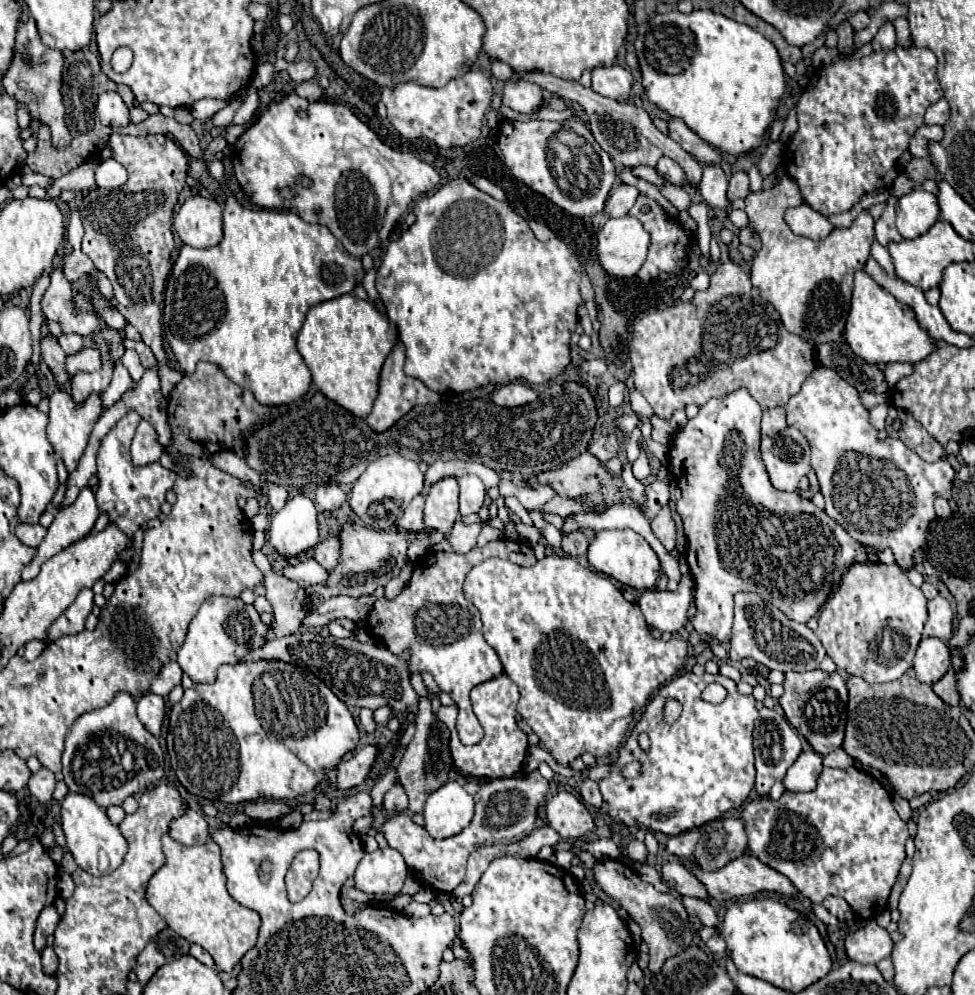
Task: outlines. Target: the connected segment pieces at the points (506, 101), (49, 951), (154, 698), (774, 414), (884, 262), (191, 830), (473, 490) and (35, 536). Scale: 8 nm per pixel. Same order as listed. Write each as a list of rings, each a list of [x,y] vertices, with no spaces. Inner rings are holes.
[[[525,79],[507,81],[501,95],[503,95],[503,105],[517,113],[529,113],[543,105],[541,87]]]
[[[45,946],[45,949],[41,954],[41,962],[43,965],[43,971],[46,974],[53,975],[56,973],[58,967],[58,959],[51,946]]]
[[[147,693],[137,701],[137,715],[139,721],[145,725],[147,731],[151,731],[155,737],[159,737],[163,719],[165,719],[165,701],[161,695]]]
[[[775,407],[775,409],[767,409],[763,411],[763,423],[761,423],[761,431],[765,435],[775,435],[781,429],[787,427],[786,413],[783,407]]]
[[[873,241],[873,245],[871,245],[871,255],[877,259],[877,263],[879,263],[891,277],[895,277],[895,273],[893,273],[893,263],[891,263],[891,257],[889,257],[889,251],[887,251],[879,241]]]
[[[185,807],[185,813],[169,823],[169,833],[183,845],[195,845],[209,839],[209,825],[201,813]]]
[[[465,475],[459,477],[459,507],[461,515],[471,515],[477,513],[485,501],[485,487],[477,475]]]
[[[19,523],[19,525],[17,525],[17,529],[15,529],[15,533],[17,533],[17,537],[19,537],[19,541],[21,541],[21,543],[25,543],[25,545],[29,545],[29,547],[39,547],[39,543],[43,541],[43,537],[45,537],[47,529],[45,529],[45,527],[41,527],[39,523],[37,523],[37,525]]]

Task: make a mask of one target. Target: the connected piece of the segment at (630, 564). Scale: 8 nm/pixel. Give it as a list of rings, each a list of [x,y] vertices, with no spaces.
[[[611,529],[611,531],[597,531],[587,549],[589,567],[599,573],[605,573],[623,585],[635,587],[639,591],[653,589],[659,579],[659,557],[649,547],[649,543],[631,529]]]

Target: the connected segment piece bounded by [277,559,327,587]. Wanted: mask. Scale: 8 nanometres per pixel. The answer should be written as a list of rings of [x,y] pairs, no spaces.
[[[307,559],[307,561],[301,561],[297,565],[289,565],[285,569],[279,569],[277,573],[287,575],[289,579],[295,579],[301,587],[325,583],[325,577],[327,577],[327,571],[315,559]]]

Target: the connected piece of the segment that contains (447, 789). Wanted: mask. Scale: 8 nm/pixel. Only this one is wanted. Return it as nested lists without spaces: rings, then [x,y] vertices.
[[[449,781],[429,795],[425,803],[425,829],[433,839],[461,833],[473,819],[473,797],[457,783]]]

